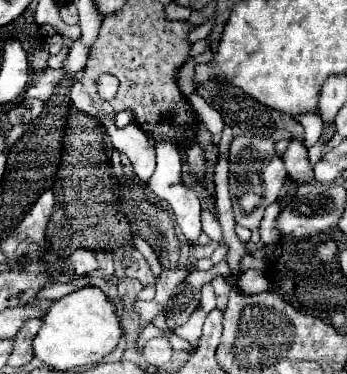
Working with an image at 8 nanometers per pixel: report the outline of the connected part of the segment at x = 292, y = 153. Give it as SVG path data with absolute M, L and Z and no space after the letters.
M291 138L289 146L285 150L285 154L281 156L287 168L287 174L295 180L295 182L315 182L313 178L313 170L309 168L309 160L307 160L307 148L303 146L301 140Z

